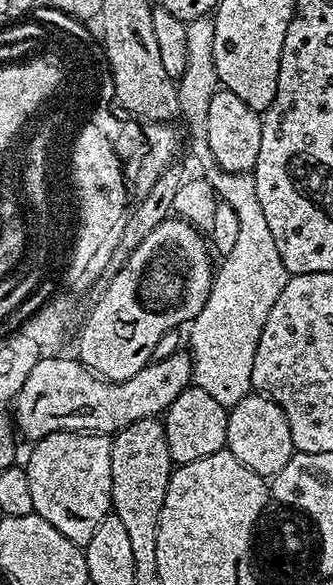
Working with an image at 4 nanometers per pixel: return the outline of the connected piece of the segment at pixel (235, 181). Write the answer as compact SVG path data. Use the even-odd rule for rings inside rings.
M203 18L187 23L188 66L184 66L184 74L176 80L178 111L181 119L190 123L190 152L206 171L203 172L204 179L228 206L232 206L232 210L236 210L240 230L236 233L232 254L225 256L222 264L217 265L214 285L208 294L208 302L204 302L204 310L200 310L200 314L196 314L196 318L188 325L188 351L194 362L193 387L204 390L204 394L216 398L220 406L229 410L236 402L251 395L252 362L256 358L256 346L260 342L264 322L268 322L268 314L272 306L276 306L280 290L284 290L288 273L284 262L280 262L280 250L276 250L276 242L268 230L260 198L256 198L253 175L250 172L224 170L210 153L206 137L206 102L220 88L212 58L212 38L216 38L213 19Z

